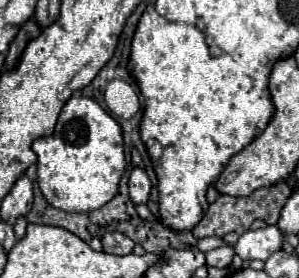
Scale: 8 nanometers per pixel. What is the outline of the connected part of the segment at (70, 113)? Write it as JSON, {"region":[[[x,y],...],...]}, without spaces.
{"region":[[[73,95],[59,113],[57,127],[51,135],[33,143],[37,153],[37,181],[49,205],[69,211],[93,211],[117,195],[125,171],[121,125],[89,97]]]}

